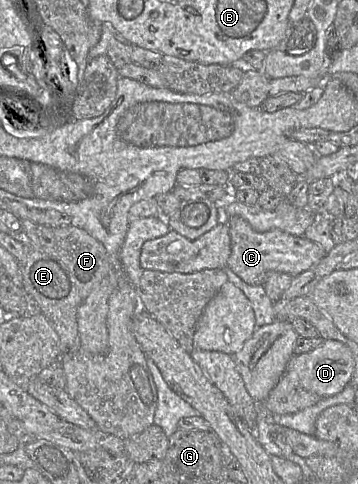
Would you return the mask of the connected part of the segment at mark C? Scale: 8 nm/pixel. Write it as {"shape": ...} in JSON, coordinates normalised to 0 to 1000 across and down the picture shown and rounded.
{"shape":[[[662,446],[631,448],[623,455],[637,465],[645,494],[645,523],[634,537],[634,554],[690,587],[735,589],[749,560],[788,562],[824,572],[885,548],[911,527],[891,504],[849,488],[824,488],[782,473],[718,479],[690,457]]]}

